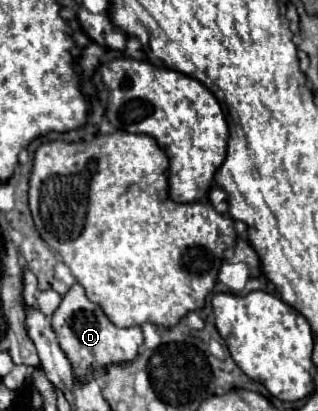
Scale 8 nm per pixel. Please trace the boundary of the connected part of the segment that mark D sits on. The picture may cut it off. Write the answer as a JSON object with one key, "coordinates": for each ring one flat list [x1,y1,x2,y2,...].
{"coordinates":[[73,284,73,288,63,296,63,302,55,310,51,318,51,328,57,336,57,342,65,356,73,364,75,380,85,380,95,370,113,366,113,364,127,364,137,358,139,346,143,344,143,332,139,326,131,328,117,328,103,310,85,296,81,284]]}

